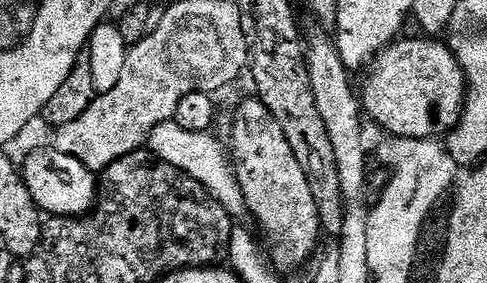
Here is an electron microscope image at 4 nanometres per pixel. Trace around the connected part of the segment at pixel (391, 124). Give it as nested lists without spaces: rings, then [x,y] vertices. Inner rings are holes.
[[[427,36],[419,37],[423,38],[404,37],[392,42],[370,63],[371,75],[368,76],[363,90],[361,86],[361,105],[366,117],[372,123],[375,121],[381,129],[388,130],[388,135],[397,138],[434,138],[454,130],[463,117],[467,101],[467,79],[455,57],[454,49],[450,45],[442,46],[439,40],[432,40]]]

